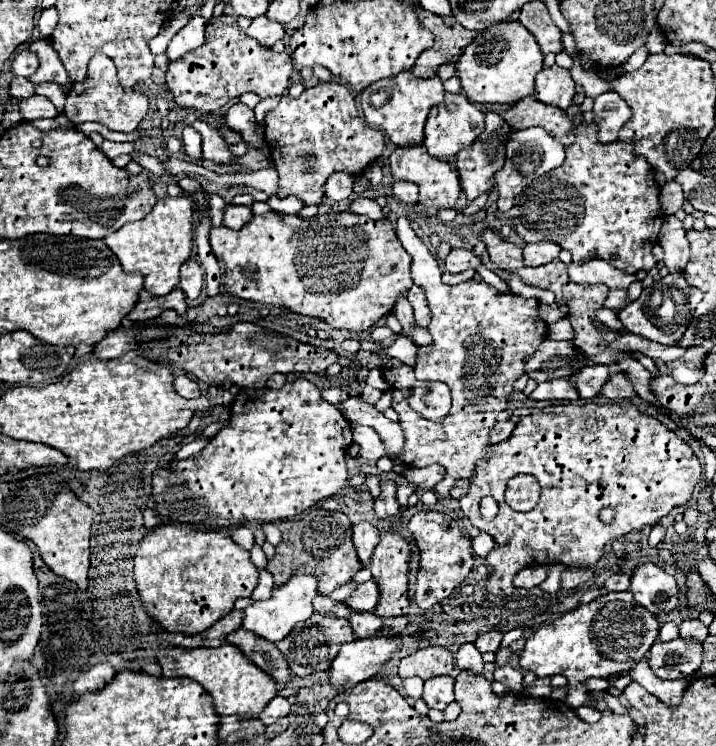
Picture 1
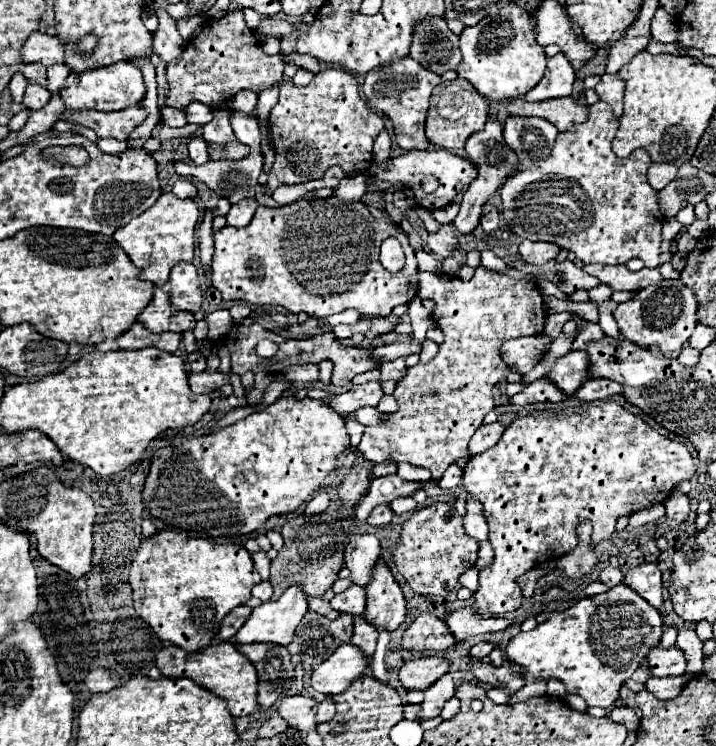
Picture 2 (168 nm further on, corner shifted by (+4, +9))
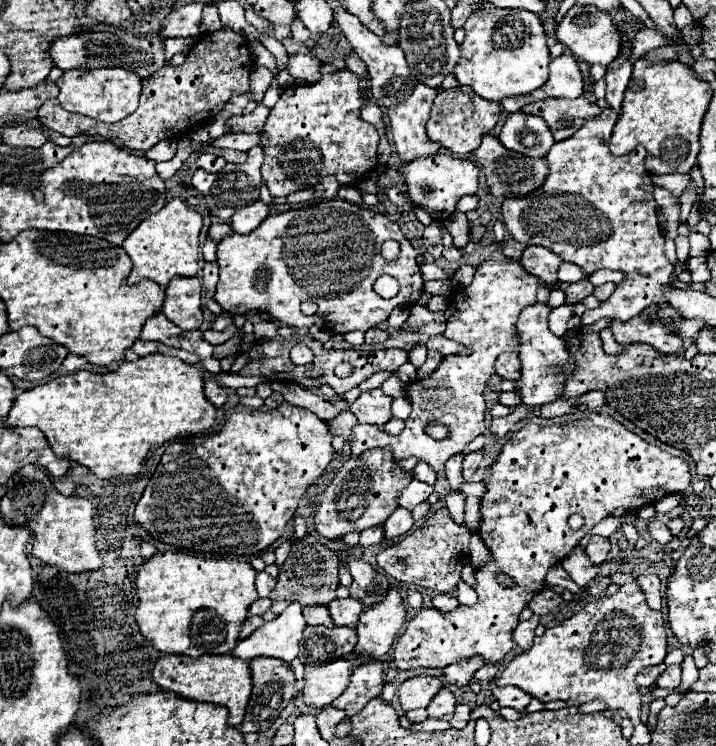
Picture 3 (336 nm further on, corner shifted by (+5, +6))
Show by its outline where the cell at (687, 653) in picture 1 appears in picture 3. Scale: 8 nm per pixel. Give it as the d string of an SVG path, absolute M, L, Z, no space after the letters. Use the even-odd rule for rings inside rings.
M678 664L668 666L668 668L660 674L660 678L656 680L656 686L662 686L662 688L676 688L676 686L680 684L680 672L682 672L682 668L680 668Z

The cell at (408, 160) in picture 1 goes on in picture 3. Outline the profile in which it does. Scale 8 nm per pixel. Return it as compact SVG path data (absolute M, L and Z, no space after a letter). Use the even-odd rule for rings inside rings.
M434 154L434 156L424 156L416 158L414 162L406 162L398 170L406 184L408 184L408 196L414 202L414 206L426 210L432 214L434 220L446 220L448 216L454 214L456 202L466 196L466 194L476 194L478 190L478 168L470 160L460 160L452 158L450 154ZM424 188L432 188L432 194L426 196Z

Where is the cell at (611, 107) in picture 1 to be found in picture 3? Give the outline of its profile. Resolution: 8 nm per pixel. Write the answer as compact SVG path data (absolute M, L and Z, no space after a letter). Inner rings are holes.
M624 62L620 68L616 68L604 76L604 80L606 80L606 102L616 112L622 110L622 98L624 98L630 74L632 74L632 64Z

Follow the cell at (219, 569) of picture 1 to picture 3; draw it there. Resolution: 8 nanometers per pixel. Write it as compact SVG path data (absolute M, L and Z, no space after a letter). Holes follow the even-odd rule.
M158 552L140 566L136 576L136 622L140 626L140 632L162 654L184 654L190 658L198 658L202 654L228 654L236 646L240 622L248 618L248 608L258 598L254 578L256 570L240 558L226 560L188 552Z

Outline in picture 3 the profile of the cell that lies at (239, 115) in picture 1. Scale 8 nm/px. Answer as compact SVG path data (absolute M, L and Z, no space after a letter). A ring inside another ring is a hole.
M258 144L248 150L248 160L244 164L224 166L220 174L210 174L210 172L204 172L202 168L198 168L192 176L192 186L198 188L198 192L206 198L210 212L224 218L224 222L228 222L228 218L232 218L232 214L236 210L258 200L258 192L260 192L260 184L262 184L262 176L260 176L262 160L264 160L264 148Z

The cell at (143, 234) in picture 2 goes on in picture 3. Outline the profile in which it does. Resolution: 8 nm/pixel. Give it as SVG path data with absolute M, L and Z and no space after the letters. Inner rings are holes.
M172 198L160 212L150 214L140 226L122 242L122 248L132 258L132 272L128 284L144 278L154 280L162 290L174 276L196 276L198 272L198 234L202 228L202 214L188 208L184 200Z

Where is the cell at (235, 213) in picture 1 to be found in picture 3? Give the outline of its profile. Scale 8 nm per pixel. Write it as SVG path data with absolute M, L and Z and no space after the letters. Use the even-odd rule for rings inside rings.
M256 200L254 204L246 206L246 208L240 208L230 224L232 224L232 230L238 232L238 234L250 234L254 228L260 226L260 222L268 216L268 206L262 202L262 200Z

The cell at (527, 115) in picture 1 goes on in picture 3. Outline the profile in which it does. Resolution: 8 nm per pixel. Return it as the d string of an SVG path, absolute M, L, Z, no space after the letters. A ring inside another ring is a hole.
M552 98L552 100L542 100L542 102L532 102L522 108L526 114L534 114L546 120L548 128L552 130L556 140L570 138L590 118L598 116L602 112L600 106L588 102L586 98L576 98L576 100L566 100L566 98Z

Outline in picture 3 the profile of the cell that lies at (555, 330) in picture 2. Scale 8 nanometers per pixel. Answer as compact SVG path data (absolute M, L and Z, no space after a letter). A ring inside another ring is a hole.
M604 108L600 116L586 122L580 130L576 130L570 138L556 142L550 152L544 156L548 162L548 176L544 184L526 196L506 198L502 204L502 216L508 232L520 244L538 244L552 252L556 252L562 260L578 264L584 272L592 274L600 268L620 270L624 272L624 280L620 286L626 284L626 292L614 292L614 298L608 298L594 310L586 310L582 314L582 324L588 326L600 318L614 318L626 322L638 316L649 305L658 302L668 302L662 292L662 286L668 284L670 274L674 272L674 264L668 262L664 256L664 236L658 226L656 216L656 202L652 198L654 184L650 180L650 172L644 166L646 150L640 146L628 156L612 156L608 150L608 142L618 120L618 112L612 108Z

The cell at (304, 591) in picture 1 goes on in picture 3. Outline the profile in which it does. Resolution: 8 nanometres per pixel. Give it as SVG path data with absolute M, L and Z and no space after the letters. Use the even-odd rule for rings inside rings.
M292 602L280 616L264 622L248 638L238 640L232 650L234 656L252 660L256 656L272 656L292 662L298 656L298 644L306 628L300 602Z

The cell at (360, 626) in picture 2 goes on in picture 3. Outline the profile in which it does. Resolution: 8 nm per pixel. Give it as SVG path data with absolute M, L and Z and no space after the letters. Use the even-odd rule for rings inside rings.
M366 658L362 664L354 666L350 686L342 692L340 698L336 698L336 702L332 702L332 706L346 710L348 714L356 714L370 698L380 696L382 686L382 662L376 658Z

